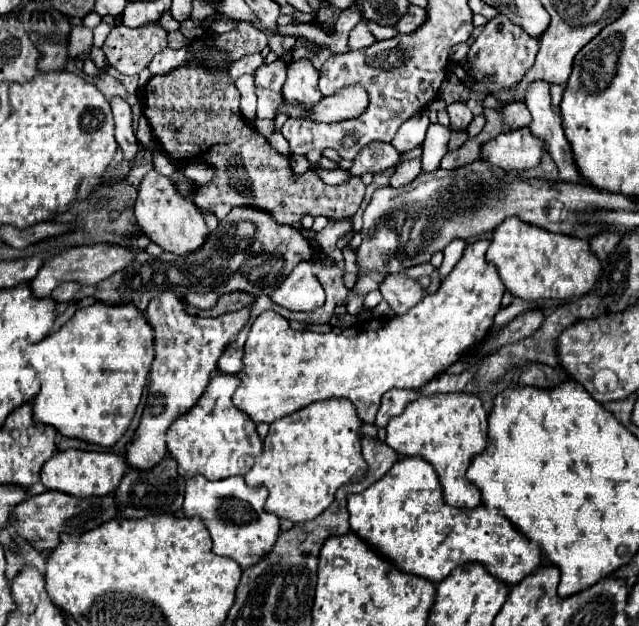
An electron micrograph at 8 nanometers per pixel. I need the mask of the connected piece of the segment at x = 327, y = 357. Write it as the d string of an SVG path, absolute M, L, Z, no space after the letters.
M477 240L465 246L461 260L455 264L451 274L441 282L435 294L425 294L423 300L413 306L409 312L393 316L389 320L369 318L367 322L359 322L351 328L345 328L341 334L335 332L297 332L289 326L289 322L275 314L265 312L257 318L251 326L245 354L243 354L243 368L239 372L241 384L233 394L233 404L243 414L247 414L255 424L259 422L275 422L295 410L301 410L317 400L331 400L331 398L345 398L349 400L357 416L363 422L373 424L377 414L377 406L381 396L391 388L401 390L415 390L431 382L435 376L445 372L451 364L455 364L461 354L481 342L489 328L493 326L493 318L501 308L501 298L505 294L505 286L499 282L499 274L485 260L489 242Z

